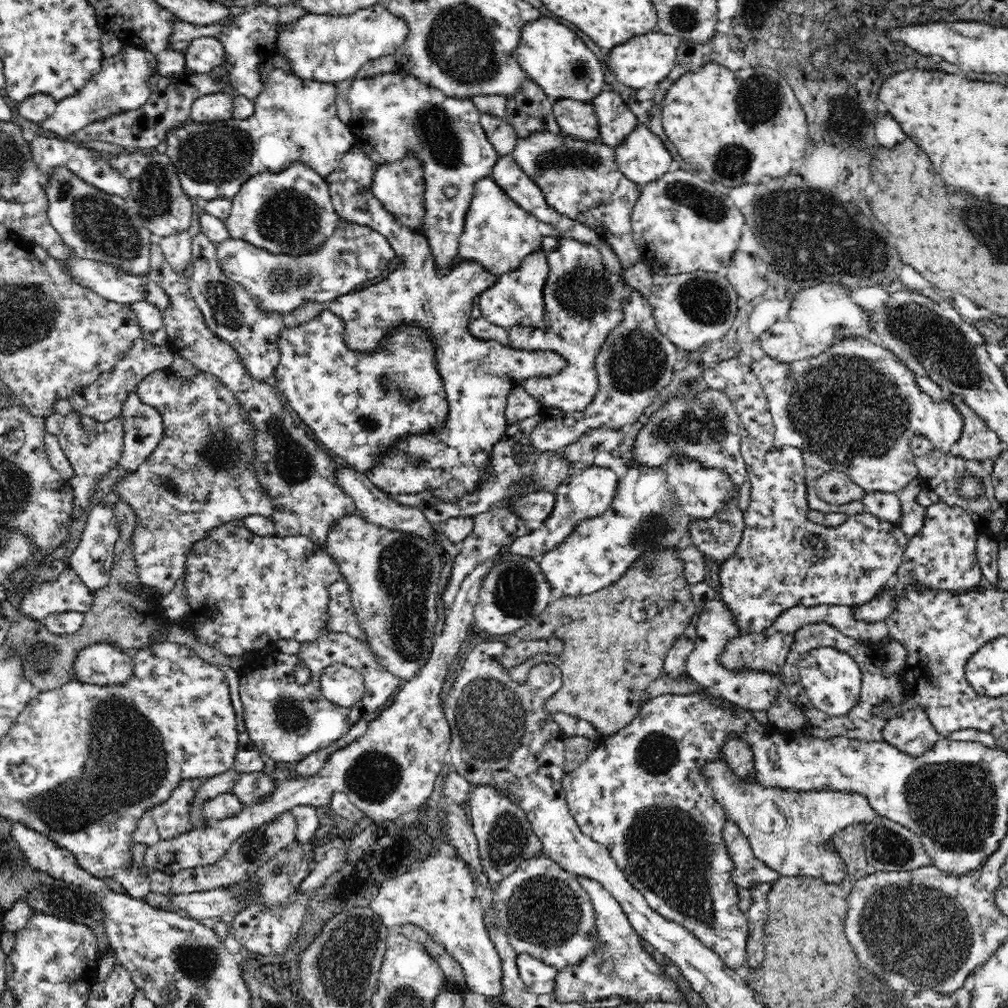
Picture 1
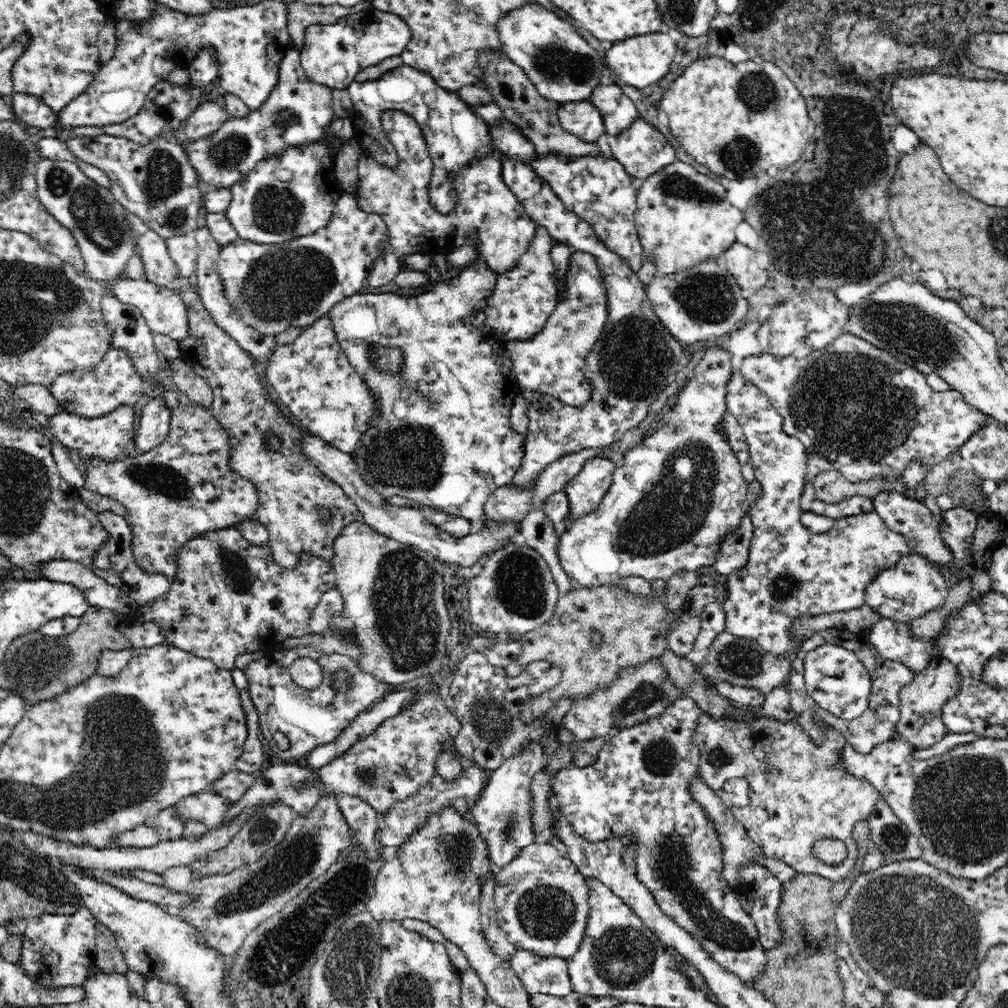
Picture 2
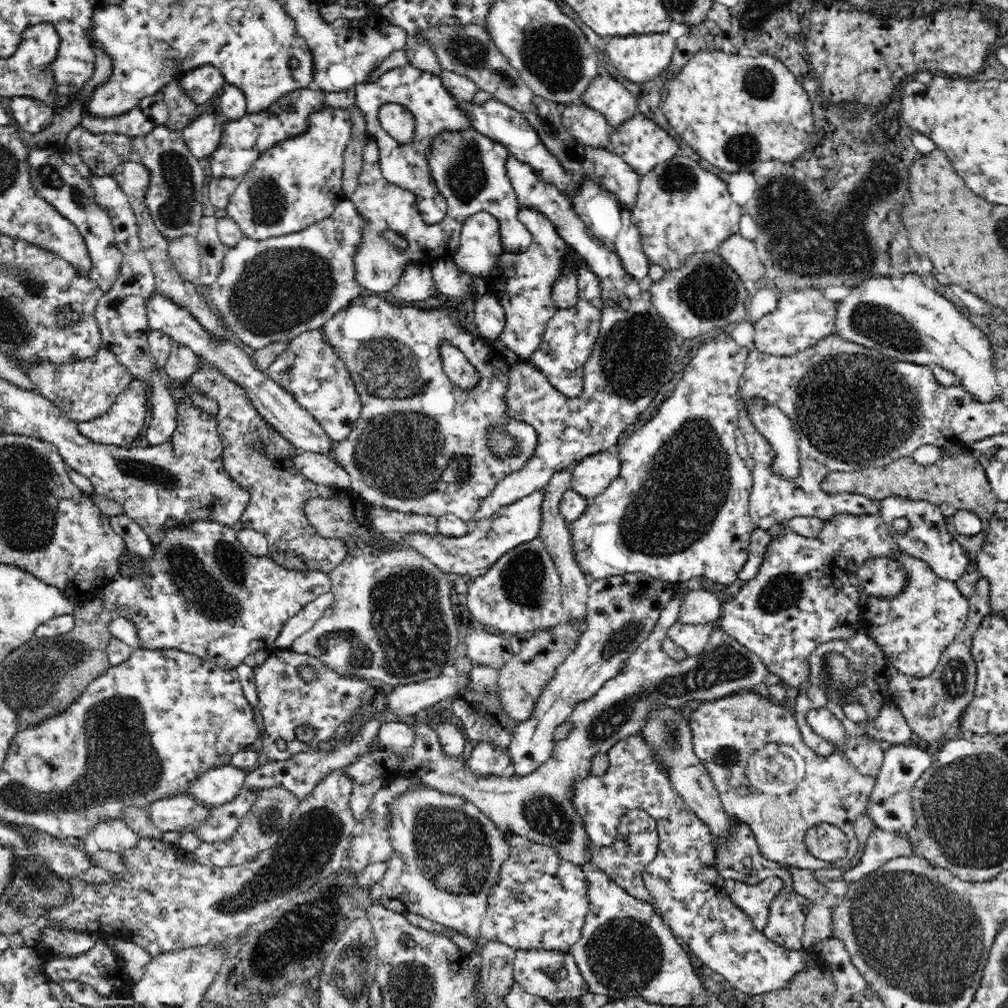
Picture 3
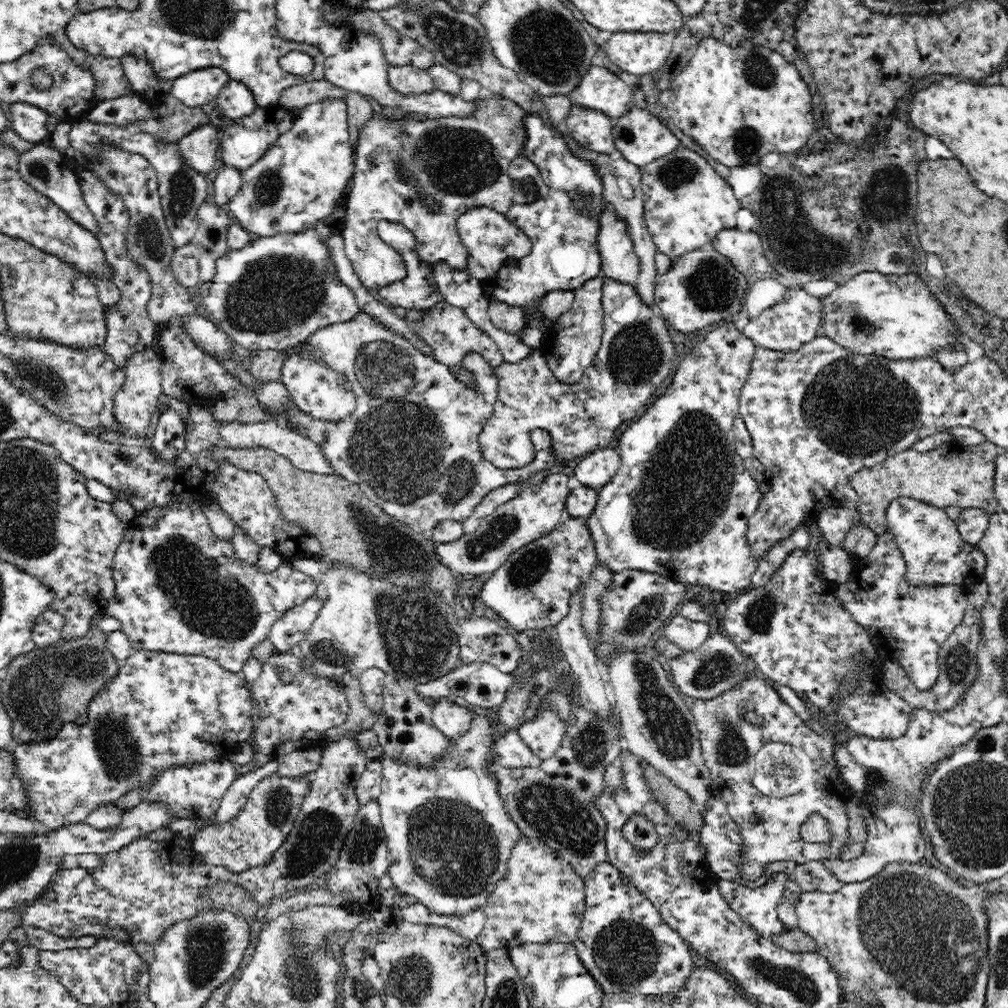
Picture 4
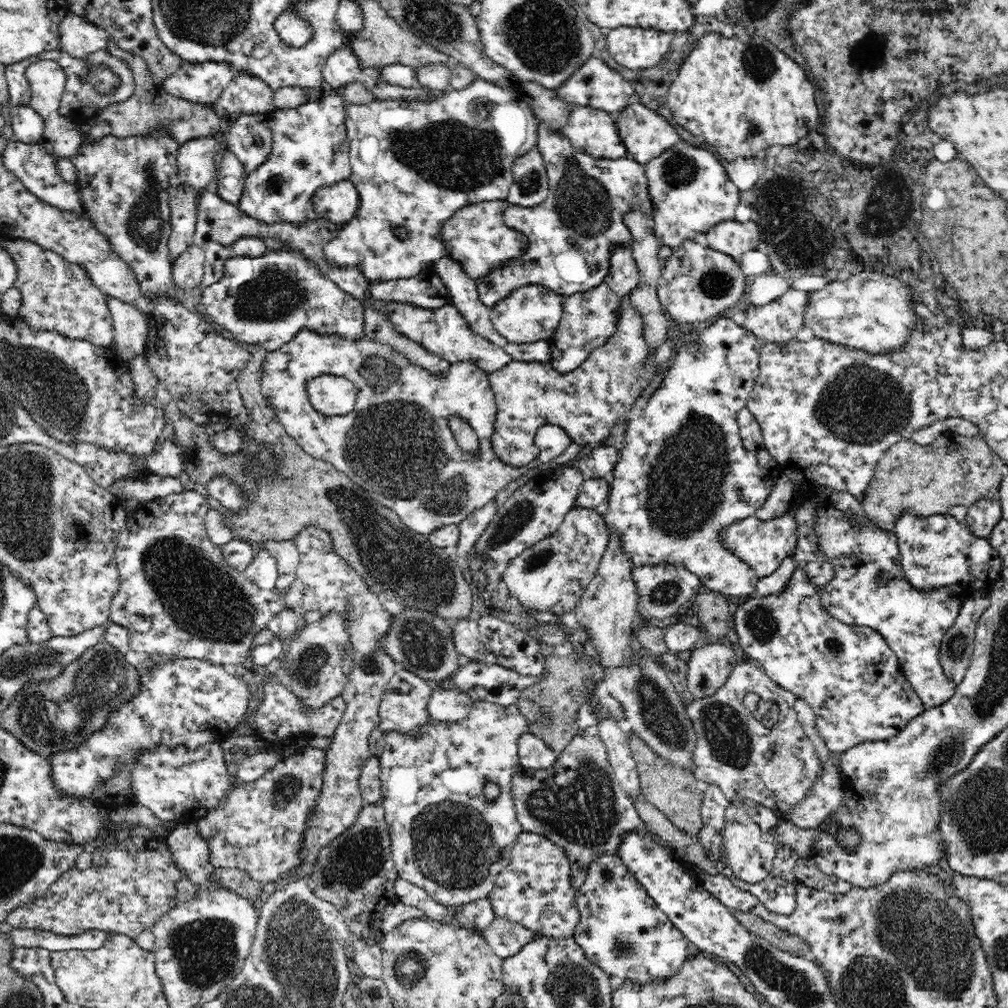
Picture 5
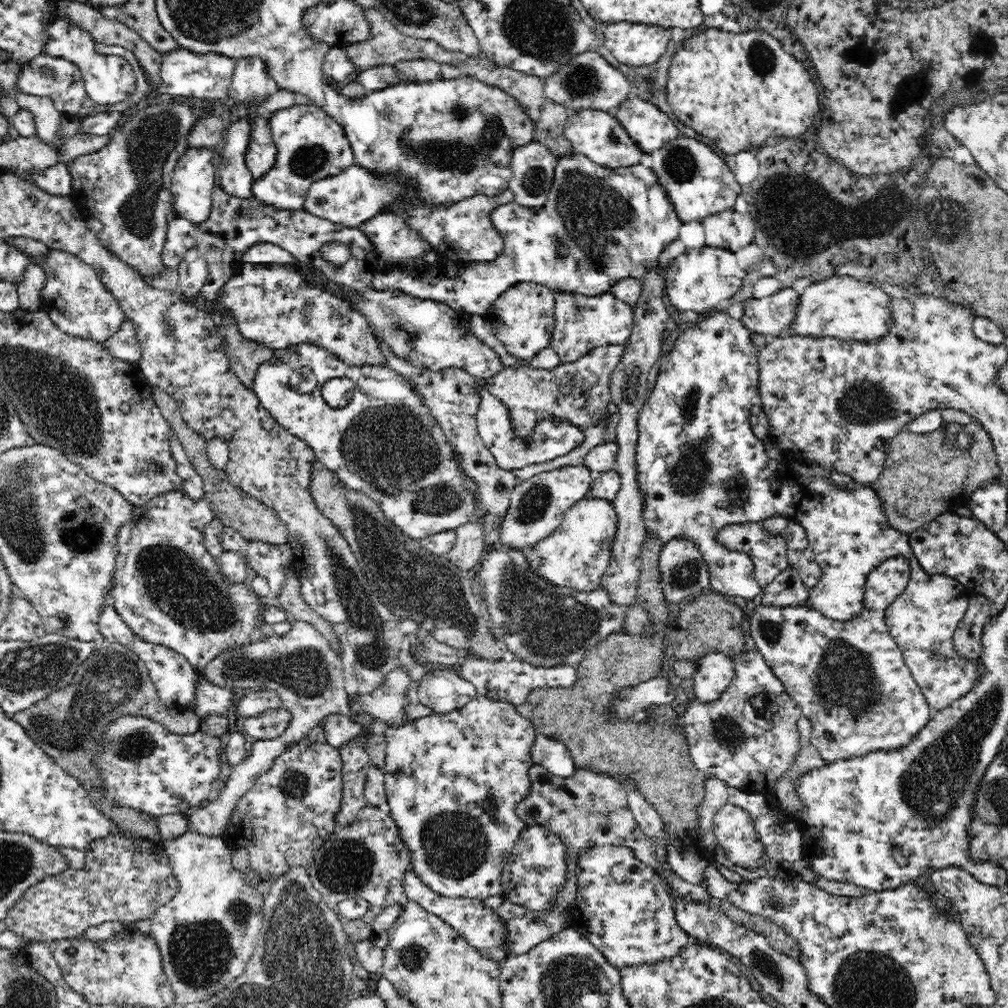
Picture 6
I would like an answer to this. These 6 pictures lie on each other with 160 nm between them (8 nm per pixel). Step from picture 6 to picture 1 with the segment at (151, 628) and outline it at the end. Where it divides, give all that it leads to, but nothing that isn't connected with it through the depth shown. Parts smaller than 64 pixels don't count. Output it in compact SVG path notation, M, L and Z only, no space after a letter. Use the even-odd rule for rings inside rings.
M226 523L221 527L211 529L202 540L199 540L188 552L186 559L186 568L182 579L186 588L187 601L190 605L190 612L181 618L184 626L191 629L198 640L201 642L215 646L220 650L221 654L226 656L239 656L250 653L252 650L259 650L280 640L295 640L298 644L312 642L320 638L323 634L328 633L327 627L324 626L329 620L329 586L334 581L343 578L343 574L339 571L338 565L335 563L333 556L325 549L310 540L307 536L260 536L248 530L242 523Z

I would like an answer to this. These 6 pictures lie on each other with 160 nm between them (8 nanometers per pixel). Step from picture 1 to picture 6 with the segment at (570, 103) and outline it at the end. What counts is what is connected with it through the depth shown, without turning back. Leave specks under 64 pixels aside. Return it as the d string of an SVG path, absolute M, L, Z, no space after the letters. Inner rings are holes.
M592 109L575 111L567 118L564 136L572 144L576 153L586 156L600 167L633 167L634 164L640 164L640 158L642 158L642 149L633 142L632 137L612 112Z

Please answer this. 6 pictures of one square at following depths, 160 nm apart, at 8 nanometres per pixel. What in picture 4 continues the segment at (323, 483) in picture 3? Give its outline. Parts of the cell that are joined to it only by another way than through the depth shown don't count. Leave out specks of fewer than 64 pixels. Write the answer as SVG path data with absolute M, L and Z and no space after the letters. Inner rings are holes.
M276 420L268 423L252 424L239 423L238 421L221 421L218 430L222 446L230 446L234 449L256 449L259 446L265 446L266 449L272 449L273 452L280 453L294 467L302 469L304 472L323 473L326 476L338 475L315 442L312 442L304 434L300 435L298 431L281 426Z

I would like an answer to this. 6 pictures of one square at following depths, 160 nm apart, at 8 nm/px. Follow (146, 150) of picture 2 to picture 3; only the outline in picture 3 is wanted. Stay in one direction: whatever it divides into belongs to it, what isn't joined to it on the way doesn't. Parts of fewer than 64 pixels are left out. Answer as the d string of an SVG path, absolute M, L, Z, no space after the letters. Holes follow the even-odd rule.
M82 125L68 132L65 143L70 151L79 154L96 177L110 177L113 170L126 161L137 161L150 171L145 205L150 216L168 240L181 236L197 236L202 220L202 188L206 170L200 159L192 155L179 132L165 125L153 128L146 136L129 137L116 133L93 134Z

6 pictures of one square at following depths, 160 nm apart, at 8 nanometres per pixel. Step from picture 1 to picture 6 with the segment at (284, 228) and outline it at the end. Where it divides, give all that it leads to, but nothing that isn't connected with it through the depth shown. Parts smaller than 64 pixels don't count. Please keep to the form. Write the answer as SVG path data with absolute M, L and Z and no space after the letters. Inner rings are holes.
M314 104L292 105L268 118L272 140L277 148L274 166L258 180L253 180L252 196L275 209L300 209L310 188L317 180L336 176L354 162L353 149L337 120Z

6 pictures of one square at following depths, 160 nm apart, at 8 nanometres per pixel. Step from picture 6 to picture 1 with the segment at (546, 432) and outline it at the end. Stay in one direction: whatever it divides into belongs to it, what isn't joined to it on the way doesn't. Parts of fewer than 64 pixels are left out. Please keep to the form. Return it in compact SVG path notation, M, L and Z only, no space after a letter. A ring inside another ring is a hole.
M354 144L342 156L338 168L329 174L326 183L329 184L330 198L340 219L359 225L369 225L370 228L382 233L389 240L390 247L400 257L396 268L390 270L386 280L376 282L362 290L339 295L337 299L328 303L328 309L336 314L344 323L343 340L351 351L370 355L381 348L382 342L392 334L395 327L415 326L421 327L431 337L435 347L435 362L438 373L446 389L449 412L443 427L424 434L411 434L409 437L400 437L390 450L380 454L380 460L367 472L370 482L382 488L391 495L416 494L422 490L430 492L439 499L452 502L466 494L480 490L480 484L486 478L491 478L488 471L489 460L492 459L493 447L504 437L508 421L505 419L505 408L508 395L515 387L521 387L524 380L531 377L554 377L566 368L567 362L553 351L520 351L496 340L483 340L474 337L469 332L472 320L472 302L476 294L492 287L497 280L494 273L488 272L482 264L476 261L464 260L458 266L451 267L443 275L436 272L434 257L432 256L428 241L422 233L412 230L400 219L388 212L383 204L372 194L372 182L375 164L360 147Z

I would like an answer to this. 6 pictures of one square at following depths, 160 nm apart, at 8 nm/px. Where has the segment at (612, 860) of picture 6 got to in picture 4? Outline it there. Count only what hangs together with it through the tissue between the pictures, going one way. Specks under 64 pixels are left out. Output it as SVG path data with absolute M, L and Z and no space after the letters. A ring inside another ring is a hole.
M608 861L598 864L592 872L583 878L585 884L585 913L573 943L580 960L594 980L601 985L605 994L627 992L646 996L660 996L663 993L678 992L688 980L695 965L692 962L690 948L670 929L658 909L636 887L629 877L620 873Z

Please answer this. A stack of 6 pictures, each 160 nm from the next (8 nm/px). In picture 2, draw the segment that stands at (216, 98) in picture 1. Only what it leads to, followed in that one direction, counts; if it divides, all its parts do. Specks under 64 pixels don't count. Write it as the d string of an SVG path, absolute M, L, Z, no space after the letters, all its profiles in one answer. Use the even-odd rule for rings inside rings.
M203 100L198 102L195 110L185 120L186 138L198 140L206 138L206 136L209 137L228 119L230 119L230 114L226 111L225 106L220 105L217 101Z

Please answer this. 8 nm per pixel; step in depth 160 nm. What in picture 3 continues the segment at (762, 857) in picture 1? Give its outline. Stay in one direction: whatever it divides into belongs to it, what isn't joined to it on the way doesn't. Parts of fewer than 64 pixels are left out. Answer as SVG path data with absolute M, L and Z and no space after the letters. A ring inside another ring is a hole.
M732 694L730 698L722 697L716 699L716 702L702 702L702 706L695 707L692 712L689 725L693 749L714 781L725 812L750 826L762 856L786 868L795 867L814 872L829 869L830 866L809 854L804 841L806 832L820 824L832 824L847 835L848 852L850 858L853 858L858 850L855 821L858 815L866 814L870 794L875 785L875 777L860 774L848 760L845 755L847 734L843 724L832 714L832 711L811 710L807 713L807 721L816 734L826 737L832 748L832 754L822 756L815 753L803 740L797 720L790 710L776 706L776 702L770 702L768 698L762 698L760 694L744 694L744 696Z

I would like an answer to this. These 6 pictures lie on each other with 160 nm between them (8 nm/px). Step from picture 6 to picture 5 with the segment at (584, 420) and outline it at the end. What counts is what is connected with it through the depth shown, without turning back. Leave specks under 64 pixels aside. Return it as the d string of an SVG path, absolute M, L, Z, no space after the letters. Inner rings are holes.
M630 295L618 296L621 301L617 332L600 348L594 349L590 356L582 362L581 366L569 373L559 373L554 370L550 362L527 363L511 360L505 367L489 374L489 382L495 395L497 404L496 418L494 422L494 434L490 440L493 452L507 465L514 468L525 467L532 464L539 456L539 449L535 444L535 434L544 425L556 425L568 433L572 442L585 447L589 444L600 443L611 436L614 425L622 420L626 412L634 407L636 399L651 384L657 372L657 364L654 364L654 355L648 351L646 340L643 339L643 318L629 300Z

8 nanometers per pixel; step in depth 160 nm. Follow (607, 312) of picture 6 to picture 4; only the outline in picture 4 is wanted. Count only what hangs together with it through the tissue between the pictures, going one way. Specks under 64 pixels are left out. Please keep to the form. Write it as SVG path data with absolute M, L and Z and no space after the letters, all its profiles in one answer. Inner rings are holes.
M601 274L601 276L586 280L580 288L574 289L575 299L570 310L558 316L558 319L549 325L545 332L544 343L537 349L546 360L554 377L563 384L578 384L584 371L594 362L599 352L605 320L601 305L603 283Z

